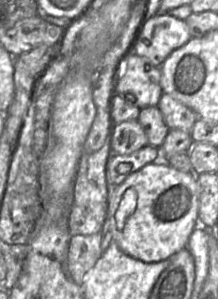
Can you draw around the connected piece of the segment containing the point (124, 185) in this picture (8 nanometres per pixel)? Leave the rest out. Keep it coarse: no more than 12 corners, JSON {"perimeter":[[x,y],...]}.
{"perimeter":[[158,160],[108,185],[112,240],[146,263],[187,248],[198,182]]}

